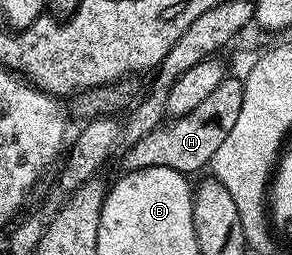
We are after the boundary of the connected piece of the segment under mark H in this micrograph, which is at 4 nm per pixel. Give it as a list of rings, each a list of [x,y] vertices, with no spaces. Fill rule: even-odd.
[[[226,76],[223,83],[219,83],[193,111],[174,118],[171,122],[165,121],[140,141],[128,146],[123,157],[123,167],[126,170],[151,166],[171,167],[186,175],[193,175],[193,172],[201,168],[204,170],[239,116],[243,85],[244,82],[239,77]]]

